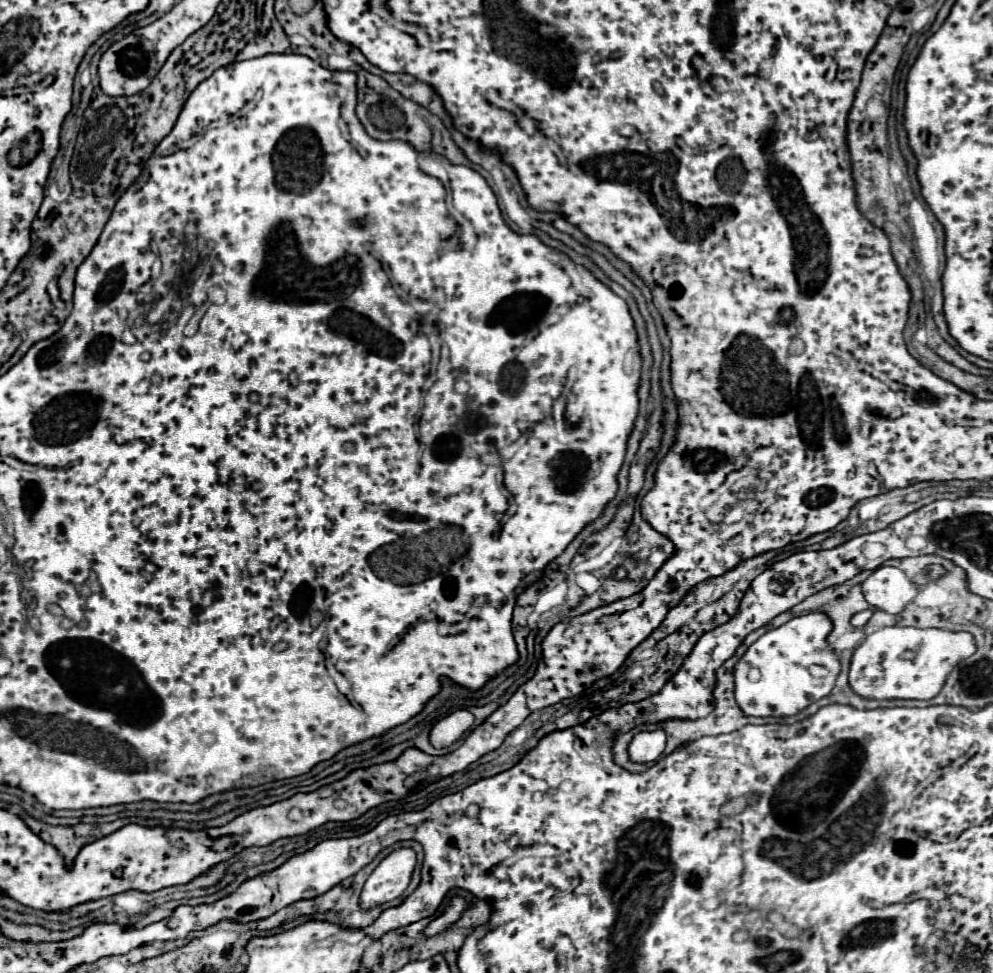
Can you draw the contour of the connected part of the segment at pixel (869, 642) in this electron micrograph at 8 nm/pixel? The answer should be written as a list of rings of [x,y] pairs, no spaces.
[[[881,627],[855,649],[849,685],[865,699],[933,699],[945,685],[949,673],[975,651],[975,637],[967,631]]]

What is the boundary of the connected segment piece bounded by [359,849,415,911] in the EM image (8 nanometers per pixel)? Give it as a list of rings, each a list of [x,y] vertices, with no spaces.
[[[397,849],[391,855],[387,855],[365,881],[359,897],[359,907],[367,911],[401,897],[401,893],[407,889],[411,881],[413,869],[415,869],[413,849]]]

